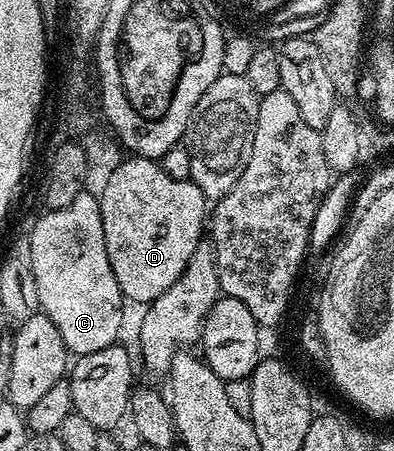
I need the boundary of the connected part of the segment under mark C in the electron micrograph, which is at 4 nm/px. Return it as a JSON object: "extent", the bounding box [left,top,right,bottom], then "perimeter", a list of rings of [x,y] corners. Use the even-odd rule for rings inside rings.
{"extent":[27,193,123,357],"perimeter":[[[82,193],[75,197],[71,205],[66,205],[63,209],[55,209],[54,211],[46,210],[42,214],[34,221],[33,228],[29,231],[29,248],[27,248],[27,254],[31,261],[31,273],[35,273],[35,286],[39,289],[41,311],[47,317],[51,317],[51,321],[55,321],[55,325],[59,329],[59,337],[63,337],[63,345],[70,356],[80,357],[87,353],[99,353],[99,349],[107,349],[114,346],[118,342],[117,334],[121,331],[121,303],[123,304],[123,296],[119,289],[119,281],[115,281],[115,273],[111,273],[111,261],[107,261],[107,245],[103,237],[100,198],[96,194],[88,195],[88,193]]]}

